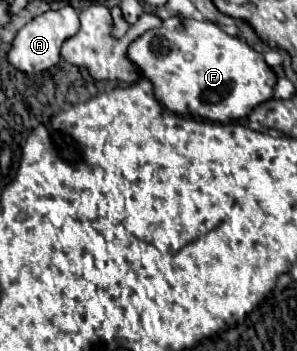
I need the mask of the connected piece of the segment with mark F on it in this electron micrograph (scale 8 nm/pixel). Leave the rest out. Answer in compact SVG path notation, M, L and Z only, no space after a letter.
M172 16L162 20L162 26L148 30L144 36L128 46L128 58L142 70L154 86L158 102L180 116L198 116L212 122L230 122L248 116L258 104L272 98L276 76L264 62L264 56L250 48L244 40L228 36L214 22L200 22L192 18Z

